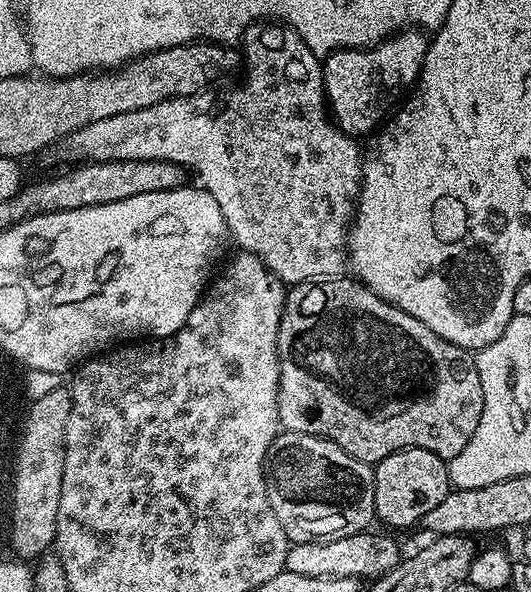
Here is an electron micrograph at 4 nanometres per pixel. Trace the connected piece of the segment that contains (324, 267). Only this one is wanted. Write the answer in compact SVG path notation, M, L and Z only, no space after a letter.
M257 21L251 23L244 31L242 55L246 60L241 81L237 87L224 87L199 91L186 97L174 97L166 101L158 101L154 105L146 105L146 109L134 109L130 113L118 113L114 117L102 117L102 121L94 121L85 127L79 127L74 133L62 137L51 148L50 153L61 159L64 165L83 165L85 163L105 163L106 161L170 161L177 163L189 172L200 174L199 186L218 201L218 209L222 209L222 217L228 226L231 242L240 246L241 252L256 255L286 285L308 285L313 281L324 281L327 275L336 275L346 267L346 248L348 232L354 222L356 205L360 198L360 185L364 182L364 161L360 147L355 138L347 135L341 127L337 127L329 110L328 96L324 94L324 68L321 56L314 54L310 45L298 37L293 27L285 27L279 21Z

